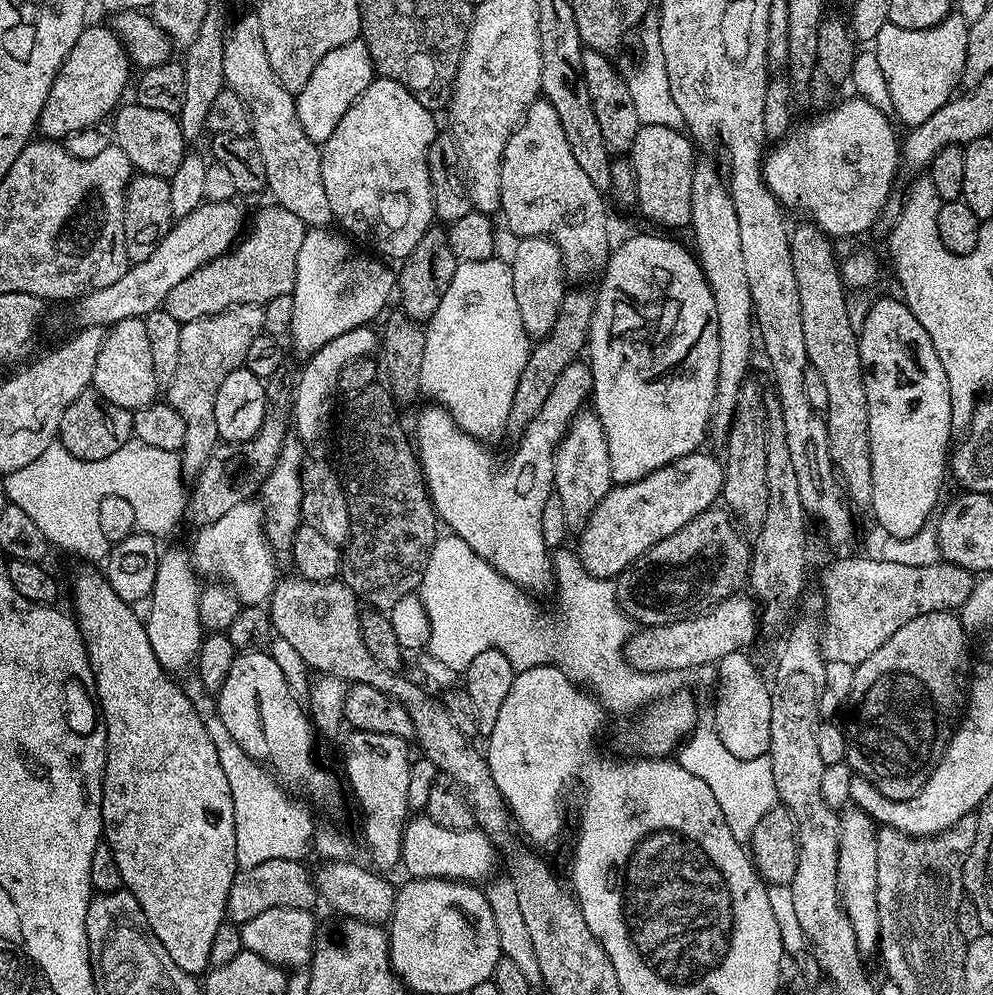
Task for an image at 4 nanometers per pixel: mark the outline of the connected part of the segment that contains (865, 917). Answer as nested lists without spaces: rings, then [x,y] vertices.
[[[856,806],[842,812],[838,838],[838,894],[846,918],[854,928],[854,938],[861,953],[875,953],[880,942],[878,918],[878,826],[875,820]]]

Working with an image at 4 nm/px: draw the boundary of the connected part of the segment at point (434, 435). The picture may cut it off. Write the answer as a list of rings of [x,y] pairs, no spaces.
[[[577,358],[558,374],[556,389],[546,398],[538,418],[523,429],[524,437],[505,468],[499,468],[484,449],[487,447],[463,432],[445,408],[427,406],[416,416],[414,451],[439,523],[443,527],[445,524],[451,535],[462,538],[474,554],[497,568],[507,580],[532,594],[554,584],[554,560],[542,538],[542,510],[554,494],[556,448],[591,394],[592,369]]]

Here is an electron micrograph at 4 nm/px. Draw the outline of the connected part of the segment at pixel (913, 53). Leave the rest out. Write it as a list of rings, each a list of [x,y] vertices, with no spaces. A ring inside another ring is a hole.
[[[949,14],[940,24],[928,29],[903,29],[892,23],[882,26],[884,54],[876,56],[889,86],[897,121],[900,119],[907,126],[921,124],[952,99],[966,66],[969,27],[958,14]]]

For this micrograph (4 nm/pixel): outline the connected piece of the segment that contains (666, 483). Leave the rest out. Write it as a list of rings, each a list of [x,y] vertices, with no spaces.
[[[697,450],[662,466],[633,484],[618,484],[609,490],[606,498],[598,502],[590,518],[579,529],[580,548],[578,555],[582,566],[592,576],[600,580],[610,580],[620,576],[636,561],[646,555],[647,551],[656,543],[674,534],[676,530],[690,522],[698,514],[711,509],[721,499],[724,490],[724,466],[705,450]]]

